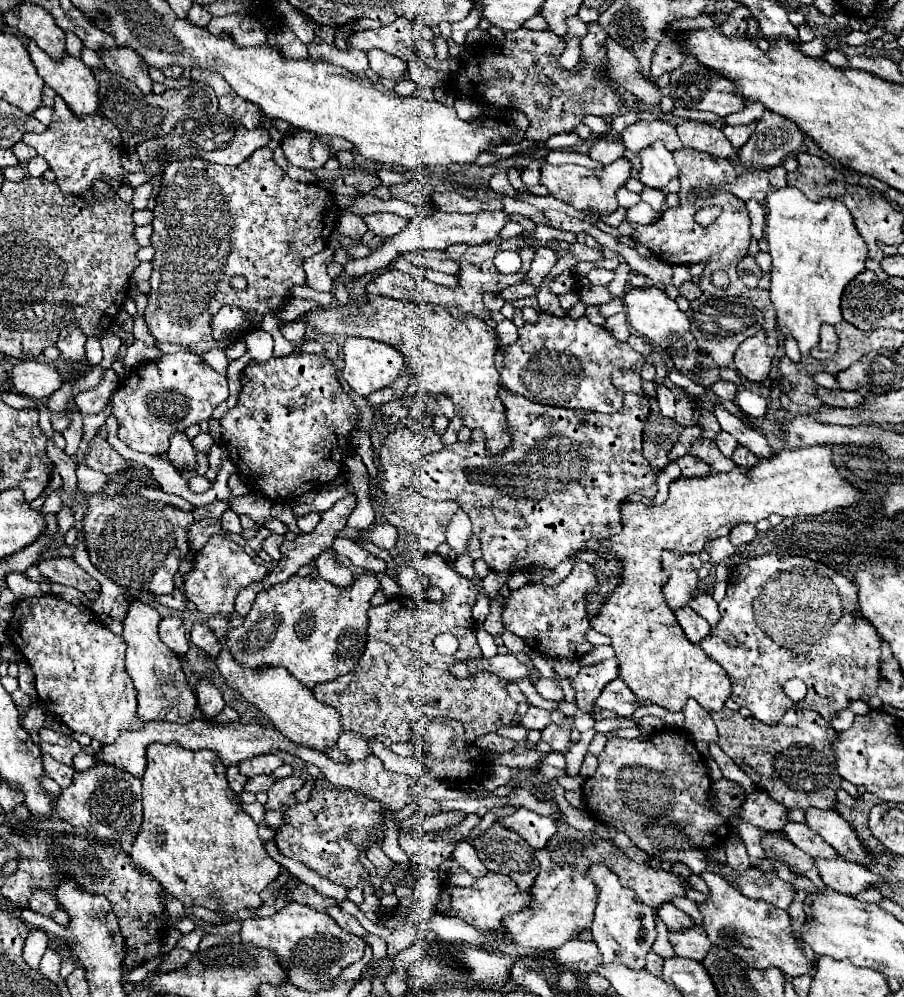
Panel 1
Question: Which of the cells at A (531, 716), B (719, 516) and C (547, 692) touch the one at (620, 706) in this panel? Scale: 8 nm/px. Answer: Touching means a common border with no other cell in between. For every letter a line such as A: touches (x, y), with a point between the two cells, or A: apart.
A: apart
B: touches (629, 688)
C: apart

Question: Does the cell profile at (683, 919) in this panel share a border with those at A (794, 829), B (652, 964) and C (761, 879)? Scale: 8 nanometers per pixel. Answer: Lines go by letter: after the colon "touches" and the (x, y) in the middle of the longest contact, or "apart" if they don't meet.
A: apart
B: apart
C: apart

